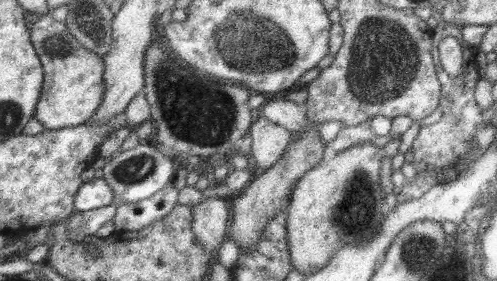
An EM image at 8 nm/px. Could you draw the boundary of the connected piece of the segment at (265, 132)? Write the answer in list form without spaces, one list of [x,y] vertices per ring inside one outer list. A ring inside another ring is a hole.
[[[262,114],[257,121],[252,122],[249,134],[252,140],[249,157],[257,172],[265,171],[275,165],[287,151],[293,136],[288,128],[275,124]]]

